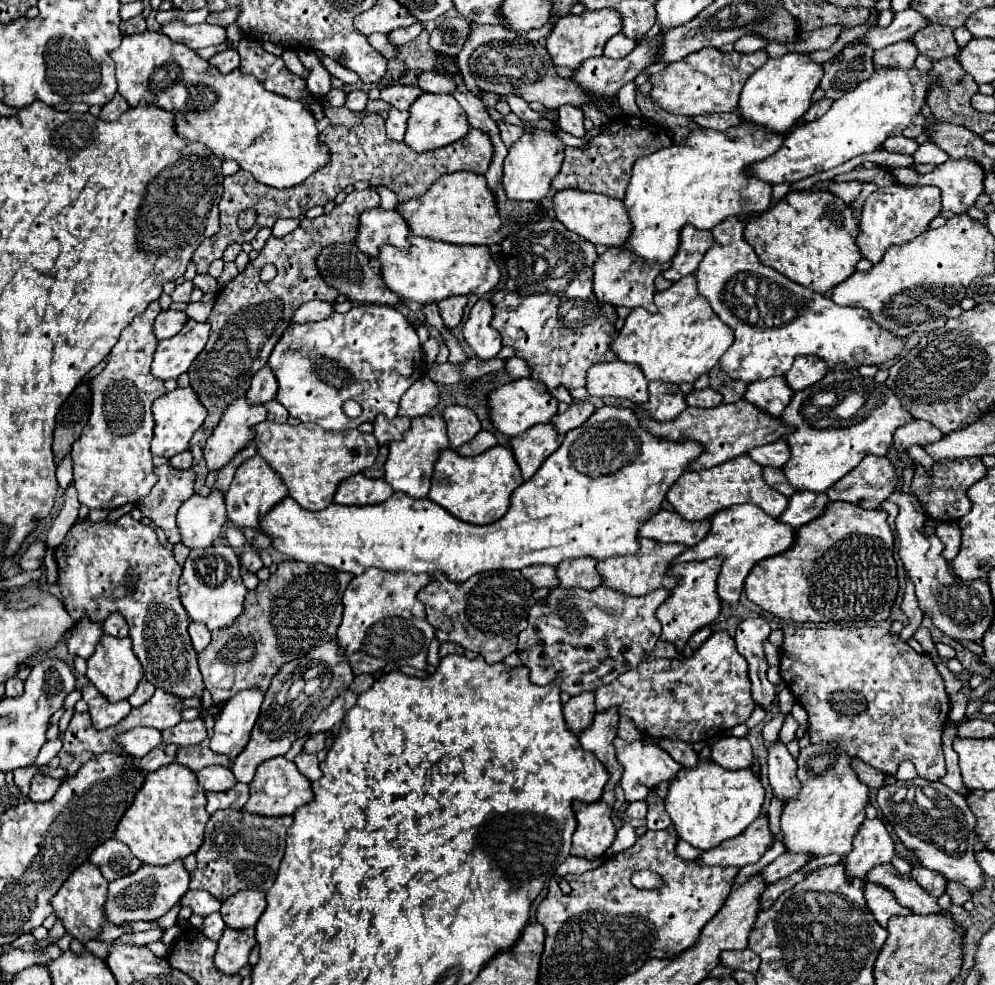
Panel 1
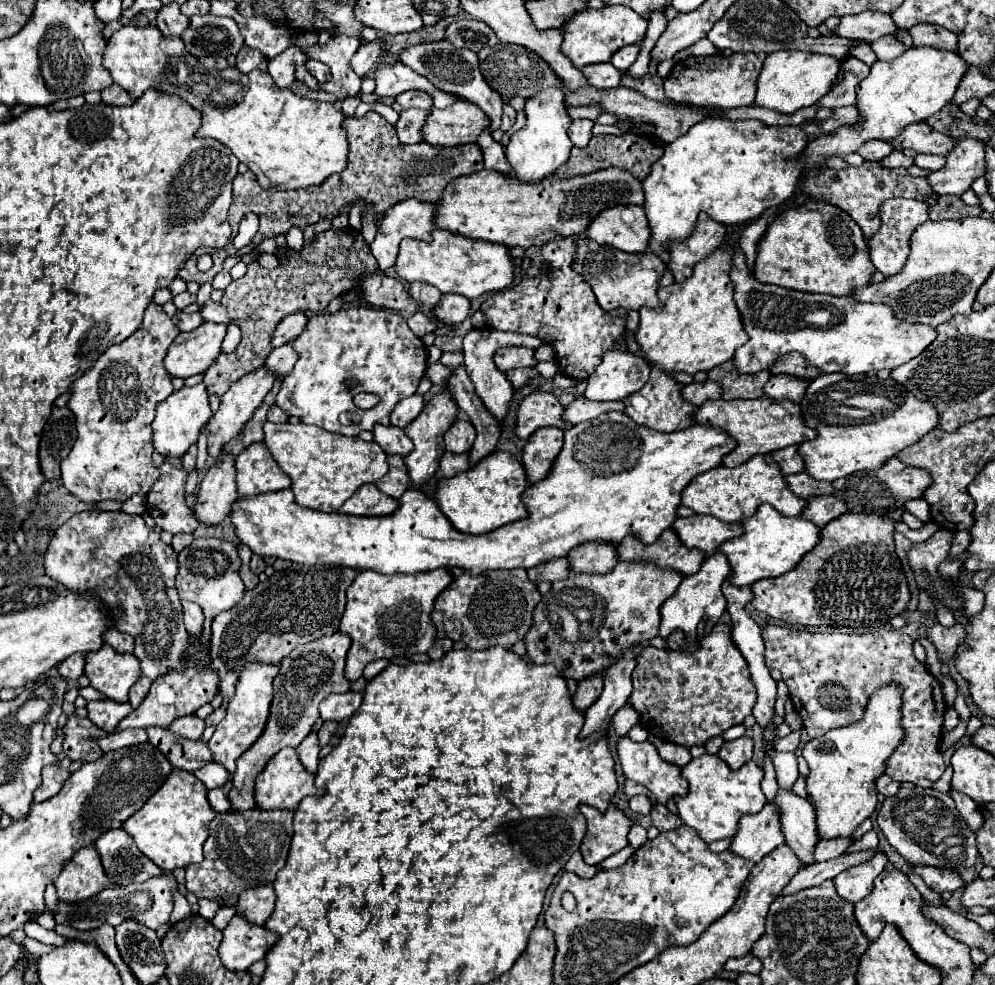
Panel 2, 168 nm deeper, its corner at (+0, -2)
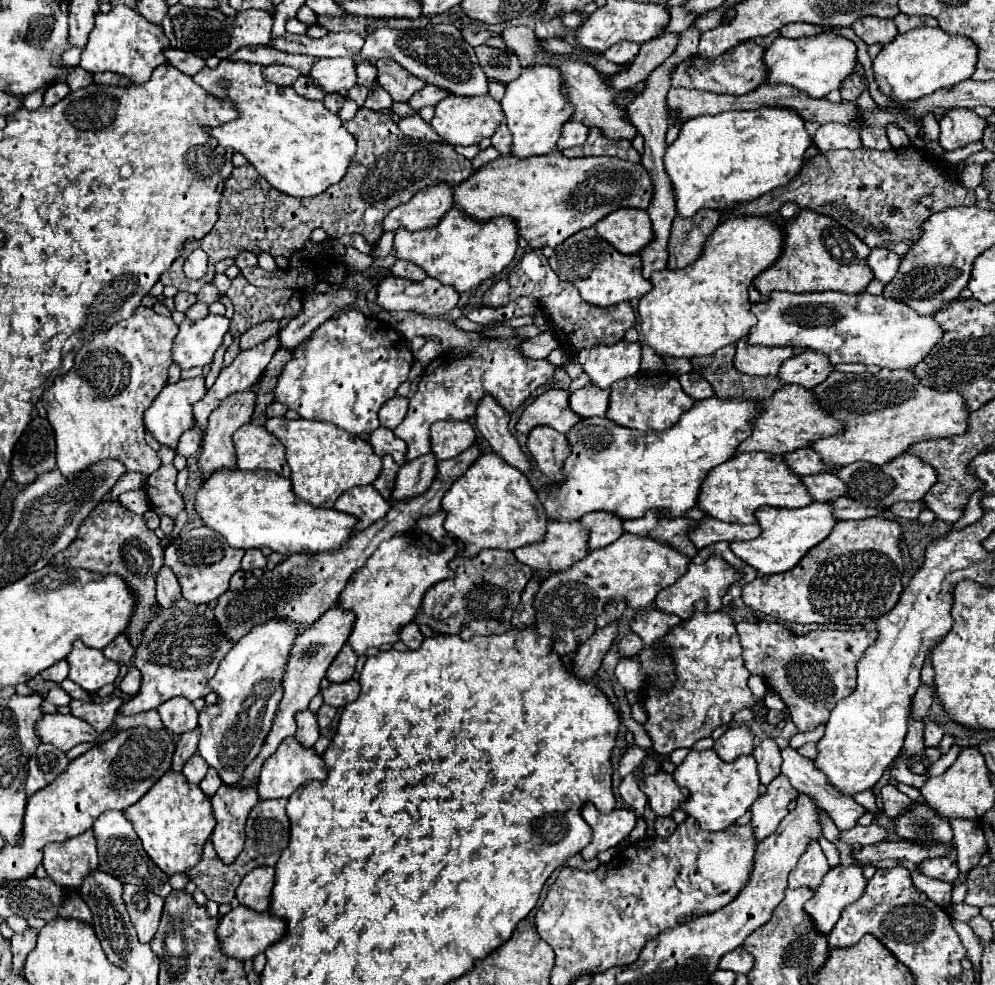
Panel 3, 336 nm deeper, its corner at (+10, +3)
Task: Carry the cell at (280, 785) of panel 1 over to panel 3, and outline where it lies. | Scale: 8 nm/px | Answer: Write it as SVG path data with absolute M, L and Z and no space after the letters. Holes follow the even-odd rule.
M284 738L284 742L276 748L276 752L262 766L258 796L260 796L260 800L290 798L290 794L308 780L326 780L326 770L322 766L322 758L314 750L302 748L294 738Z

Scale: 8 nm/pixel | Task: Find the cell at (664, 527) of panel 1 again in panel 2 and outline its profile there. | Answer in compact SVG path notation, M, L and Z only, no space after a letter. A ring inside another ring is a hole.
M692 515L688 519L676 519L672 527L680 541L686 547L702 549L706 555L714 555L718 547L734 537L740 537L742 525L740 523L724 523L716 517L704 517L704 515Z

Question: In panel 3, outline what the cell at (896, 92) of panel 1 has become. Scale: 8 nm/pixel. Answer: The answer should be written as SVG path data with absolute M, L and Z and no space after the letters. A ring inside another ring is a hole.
M922 26L900 34L886 44L874 58L872 72L882 94L886 94L892 102L910 104L934 94L940 88L952 88L954 84L968 80L974 74L976 58L978 48L968 42L968 38L954 38L942 28Z

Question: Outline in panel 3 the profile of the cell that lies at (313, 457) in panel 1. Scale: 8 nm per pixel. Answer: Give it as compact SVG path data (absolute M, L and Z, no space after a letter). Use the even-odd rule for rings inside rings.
M268 418L264 428L274 434L286 448L286 460L292 470L292 490L296 498L316 506L332 508L336 498L350 490L352 486L372 484L378 478L382 468L382 458L374 454L372 446L330 422L316 420L286 420L286 418Z

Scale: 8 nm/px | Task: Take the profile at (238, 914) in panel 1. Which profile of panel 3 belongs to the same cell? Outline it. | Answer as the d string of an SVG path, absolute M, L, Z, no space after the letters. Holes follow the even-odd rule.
M254 868L246 878L242 878L236 898L242 906L254 910L254 912L266 912L268 910L268 900L270 900L270 890L274 886L274 868Z

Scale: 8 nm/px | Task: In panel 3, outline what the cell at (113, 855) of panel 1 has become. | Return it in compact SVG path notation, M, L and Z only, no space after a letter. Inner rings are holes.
M106 812L102 814L102 818L98 818L98 822L94 822L94 836L98 842L98 858L100 864L98 868L114 878L118 878L122 884L130 882L130 884L140 884L144 888L148 888L154 894L160 894L162 898L166 898L172 892L172 886L168 882L168 874L164 874L152 860L150 856L144 852L138 836L134 834L132 824L124 818L124 812Z

